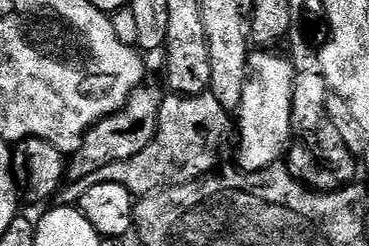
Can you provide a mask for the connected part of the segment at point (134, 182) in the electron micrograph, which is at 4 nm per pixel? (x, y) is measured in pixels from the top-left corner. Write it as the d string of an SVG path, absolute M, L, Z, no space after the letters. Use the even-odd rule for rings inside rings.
M166 95L162 98L162 116L160 118L160 140L156 139L140 151L140 155L132 155L132 159L124 159L121 163L112 163L109 167L100 167L100 171L88 175L79 181L67 180L62 188L54 194L52 201L55 206L69 205L77 206L82 200L84 191L88 187L96 187L96 183L120 183L120 187L128 187L130 194L135 197L147 197L150 193L155 193L157 189L167 189L168 187L180 187L189 181L196 181L215 172L218 161L213 157L213 153L222 153L226 145L222 141L214 141L218 133L210 129L206 133L206 138L202 138L202 133L194 129L190 133L191 141L181 141L178 136L186 133L190 129L189 121L206 121L210 113L206 109L201 109L198 103L184 104L183 98L177 95ZM161 141L166 144L166 153L170 157L162 157ZM186 152L190 152L194 157L182 157Z

